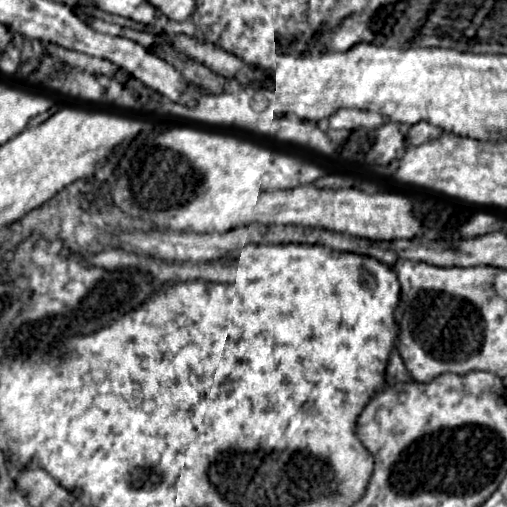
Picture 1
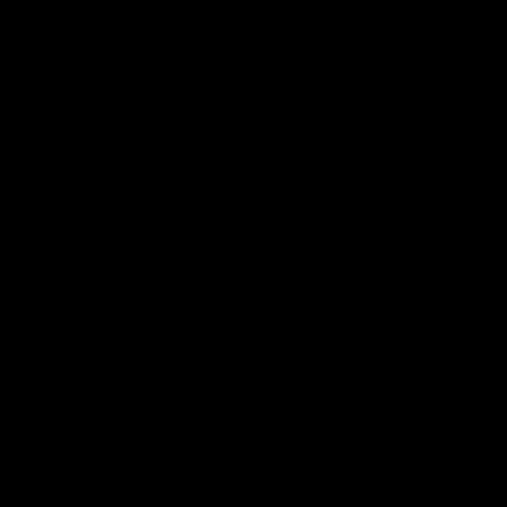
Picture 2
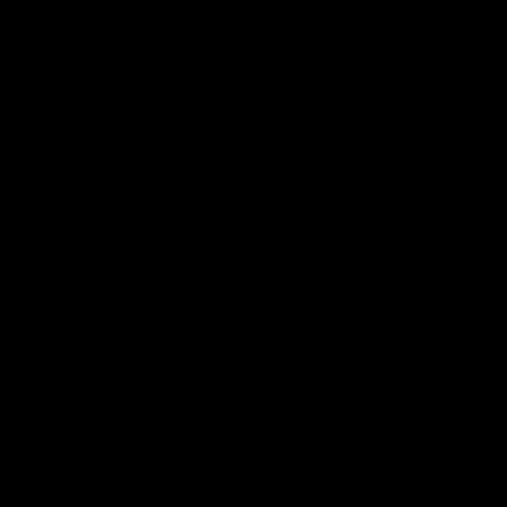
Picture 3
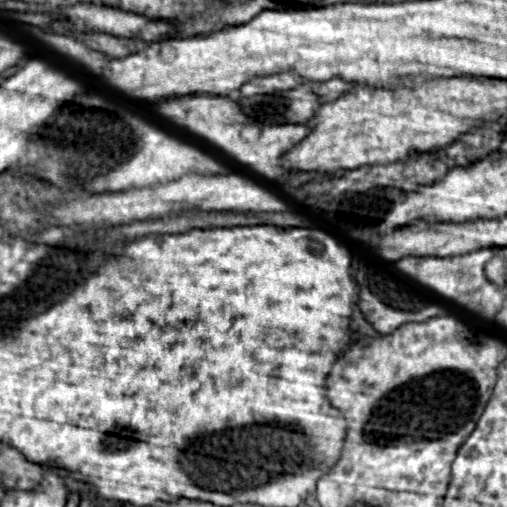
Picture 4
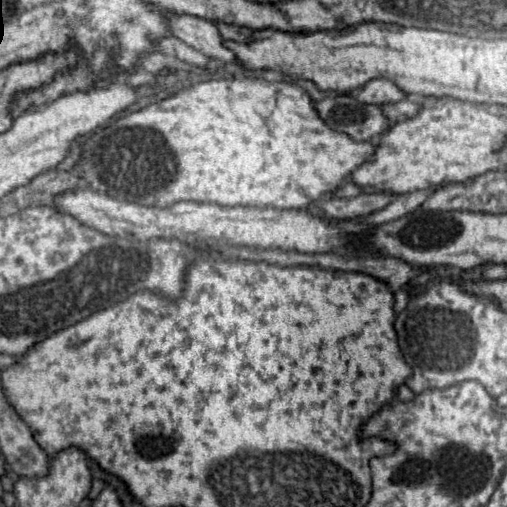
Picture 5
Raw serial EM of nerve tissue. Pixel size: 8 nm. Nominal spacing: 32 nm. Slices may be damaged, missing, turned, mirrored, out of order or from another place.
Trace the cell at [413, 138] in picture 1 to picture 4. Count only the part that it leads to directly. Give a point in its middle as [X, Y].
[329, 91]

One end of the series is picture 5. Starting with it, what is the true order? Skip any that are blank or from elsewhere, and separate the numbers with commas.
5, 4, 1

